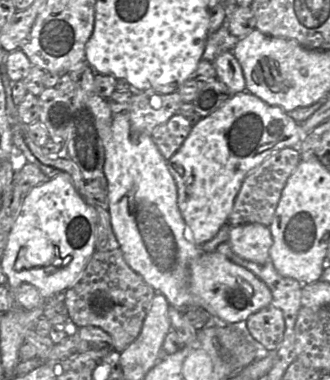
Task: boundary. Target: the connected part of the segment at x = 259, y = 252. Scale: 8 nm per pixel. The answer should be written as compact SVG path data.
M257 223L232 226L227 242L232 251L242 259L255 263L270 260L269 251L273 238L267 226Z

